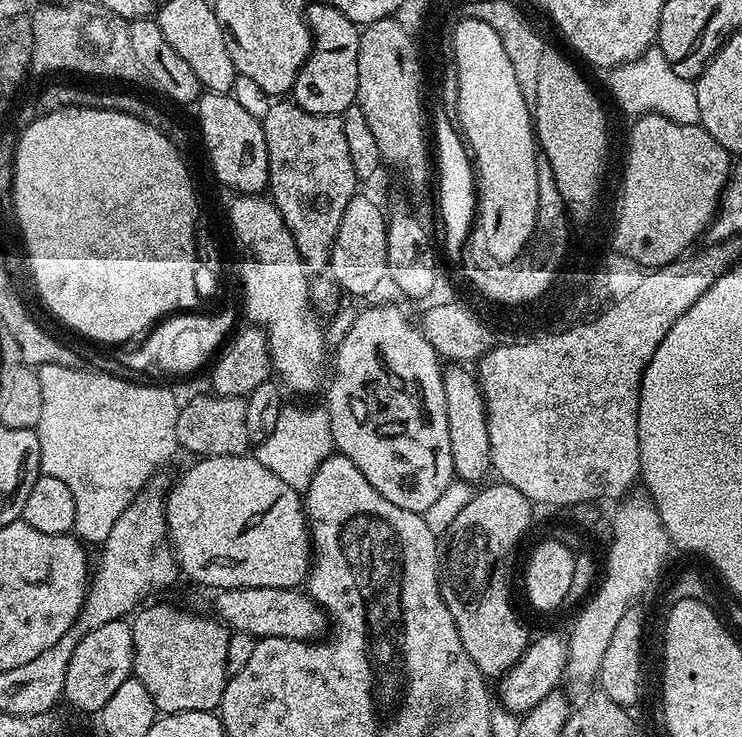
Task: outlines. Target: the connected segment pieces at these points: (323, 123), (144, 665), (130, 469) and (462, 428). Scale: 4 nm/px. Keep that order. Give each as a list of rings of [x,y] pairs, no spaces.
[[[291,102],[269,104],[272,105],[262,112],[262,123],[266,134],[270,199],[282,214],[294,238],[294,246],[304,259],[305,268],[309,273],[316,274],[328,268],[328,260],[332,256],[332,243],[338,234],[338,222],[342,222],[342,210],[346,210],[350,198],[358,192],[358,179],[351,162],[343,122],[340,116],[310,114]]]
[[[151,604],[141,607],[130,620],[134,634],[132,670],[135,679],[140,680],[150,698],[154,698],[157,713],[211,712],[219,709],[229,677],[229,629],[212,614],[199,616],[184,608]]]
[[[47,364],[38,370],[40,385],[42,386],[42,418],[38,425],[40,434],[40,471],[50,478],[60,479],[70,490],[70,494],[74,494],[75,535],[85,545],[96,544],[95,546],[100,546],[103,545],[104,539],[110,534],[110,530],[114,530],[114,522],[118,522],[118,518],[122,518],[122,510],[126,510],[126,506],[130,506],[130,502],[140,493],[141,488],[145,487],[148,481],[157,475],[156,467],[159,464],[166,463],[171,458],[172,451],[177,451],[176,423],[180,413],[180,404],[178,399],[176,400],[175,394],[168,388],[155,388],[152,384],[134,384],[135,382],[131,379],[124,379],[97,370],[87,372],[86,368],[84,366],[67,368],[57,364]]]
[[[452,362],[443,369],[444,373],[444,389],[446,390],[446,426],[450,430],[450,454],[452,455],[452,471],[457,477],[463,478],[465,481],[475,481],[475,476],[480,476],[484,471],[492,468],[492,455],[490,454],[490,434],[488,433],[488,413],[484,410],[484,393],[480,390],[480,381],[471,371],[468,372],[463,363]]]

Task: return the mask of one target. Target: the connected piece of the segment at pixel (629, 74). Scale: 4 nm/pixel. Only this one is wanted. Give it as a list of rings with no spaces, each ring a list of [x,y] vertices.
[[[653,46],[626,64],[616,65],[609,71],[608,86],[615,105],[625,108],[629,117],[662,115],[682,125],[700,124],[695,83],[674,73],[658,46]]]

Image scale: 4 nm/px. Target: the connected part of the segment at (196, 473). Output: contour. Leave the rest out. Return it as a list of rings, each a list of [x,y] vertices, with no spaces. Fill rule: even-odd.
[[[255,455],[243,456],[206,456],[197,459],[180,476],[180,481],[167,493],[164,516],[168,519],[168,538],[170,547],[176,554],[176,562],[181,573],[184,572],[196,584],[205,584],[211,590],[226,588],[295,588],[299,589],[307,581],[312,562],[312,542],[308,535],[308,518],[304,514],[304,502],[297,489],[286,486],[278,474],[266,470]]]

